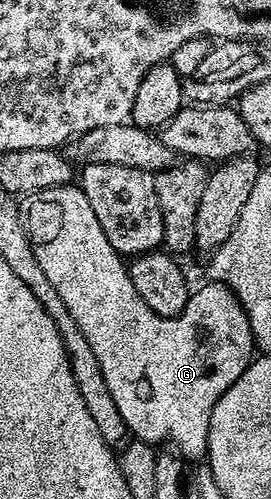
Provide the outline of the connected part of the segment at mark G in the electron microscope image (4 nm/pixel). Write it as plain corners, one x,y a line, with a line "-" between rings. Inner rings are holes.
66,186
43,189
41,192
30,195
27,202
29,202
29,208
27,204
23,212
23,219
25,230
29,234
29,241
35,250
35,258
39,258
39,266
43,269
43,274
47,274
47,279
50,280
51,286
55,286
55,290
59,290
59,298
63,298
67,310
71,310
71,318
75,318
79,330
83,330
83,335
87,337
87,343
91,345
91,351
95,354
95,358
99,358
99,367
103,370
103,379
107,381
107,390
111,390
111,398
115,398
115,406
119,406
119,414
123,414
123,422
126,429
136,439
148,444
172,446
180,455
185,457
186,461
200,461
209,451
209,423
211,422
211,410
215,406
215,402
219,402
219,398
224,392
242,376
247,370
247,366
252,364
255,359
253,331
237,295
223,283
205,282
205,285
198,292
196,289
190,295
187,306
178,316
160,316
155,314
155,310
151,310
151,306
147,306
147,302
143,302
143,298
139,298
139,293
136,292
135,286
131,286
131,278
129,277
126,261
108,242
107,234
103,232
103,227
99,224
95,212
91,208
91,203
87,200
87,195
81,191
80,187

